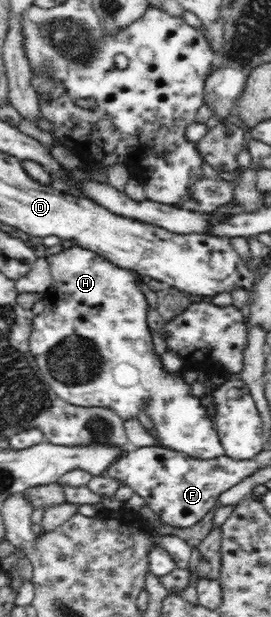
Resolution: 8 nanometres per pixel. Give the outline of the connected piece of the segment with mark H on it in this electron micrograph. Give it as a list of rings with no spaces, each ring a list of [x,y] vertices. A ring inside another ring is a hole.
[[[76,244],[73,247],[63,249],[58,254],[45,255],[44,257],[48,261],[50,273],[52,273],[52,284],[43,292],[44,310],[40,314],[36,314],[32,319],[29,347],[30,352],[34,355],[35,361],[37,362],[39,375],[44,378],[44,381],[54,391],[57,397],[62,398],[65,402],[74,406],[112,409],[124,421],[134,419],[138,415],[142,405],[146,404],[146,407],[148,407],[146,414],[154,423],[155,431],[157,432],[158,439],[162,442],[162,447],[177,450],[178,453],[184,453],[188,457],[198,458],[200,460],[212,460],[224,456],[224,448],[220,443],[217,431],[212,428],[212,418],[208,416],[207,408],[202,405],[201,398],[196,398],[196,396],[190,394],[190,385],[184,381],[182,374],[166,373],[164,367],[162,367],[160,355],[154,351],[152,331],[150,331],[151,329],[148,327],[148,323],[146,323],[146,314],[148,314],[149,305],[144,291],[140,288],[140,276],[134,271],[116,266],[98,253],[82,248]]]

